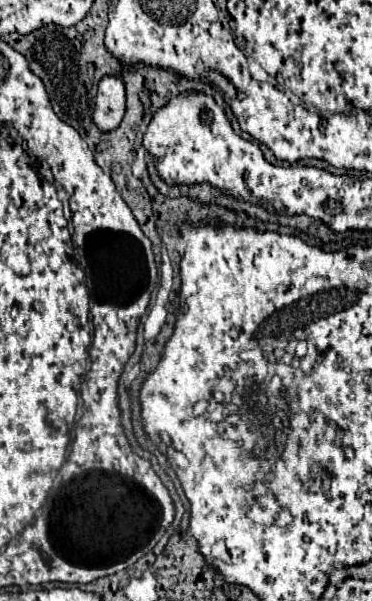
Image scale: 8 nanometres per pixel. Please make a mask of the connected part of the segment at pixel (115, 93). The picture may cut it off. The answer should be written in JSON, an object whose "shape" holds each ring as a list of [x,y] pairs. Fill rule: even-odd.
{"shape":[[[105,76],[99,82],[99,92],[95,96],[93,122],[101,132],[111,132],[121,124],[126,111],[126,89],[121,78]]]}

